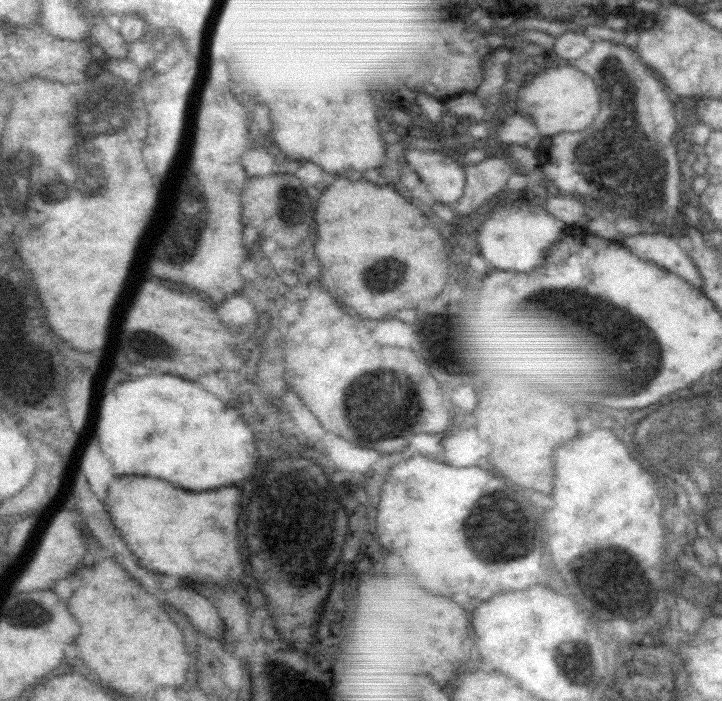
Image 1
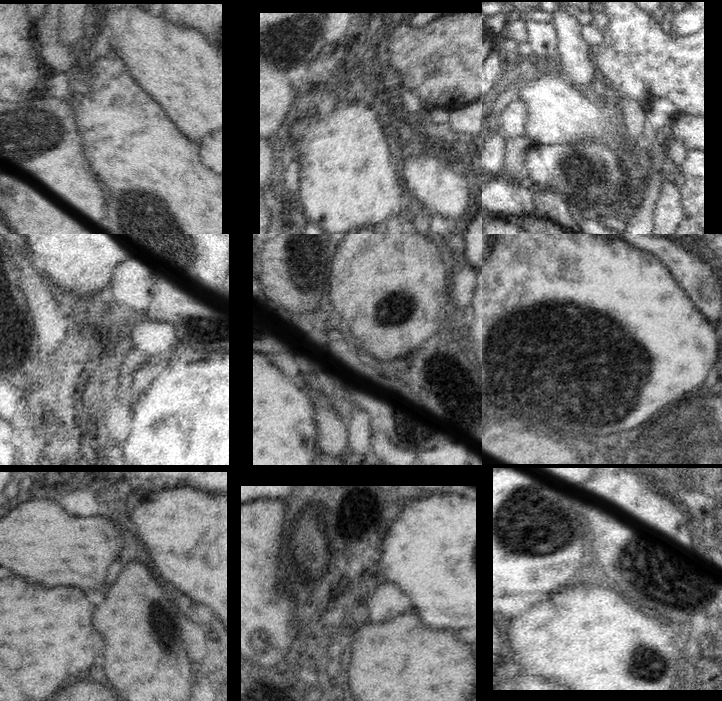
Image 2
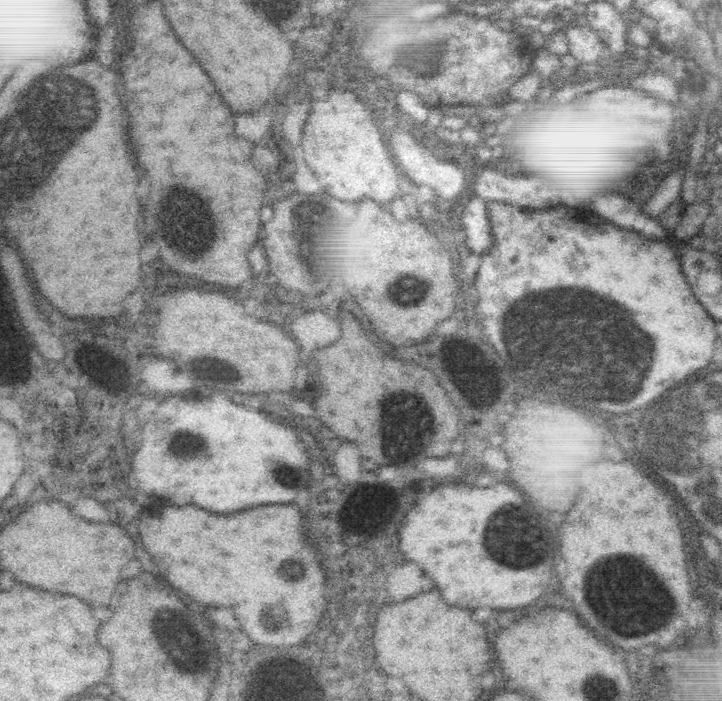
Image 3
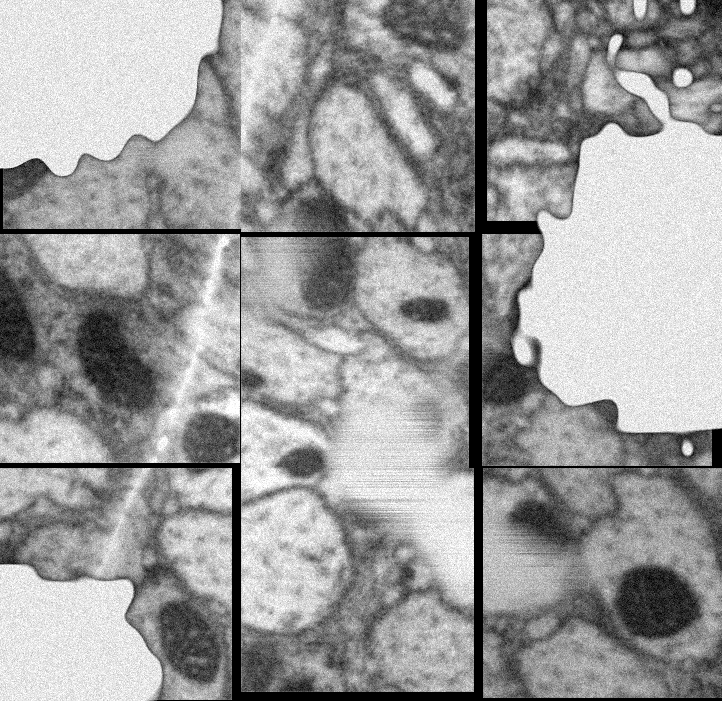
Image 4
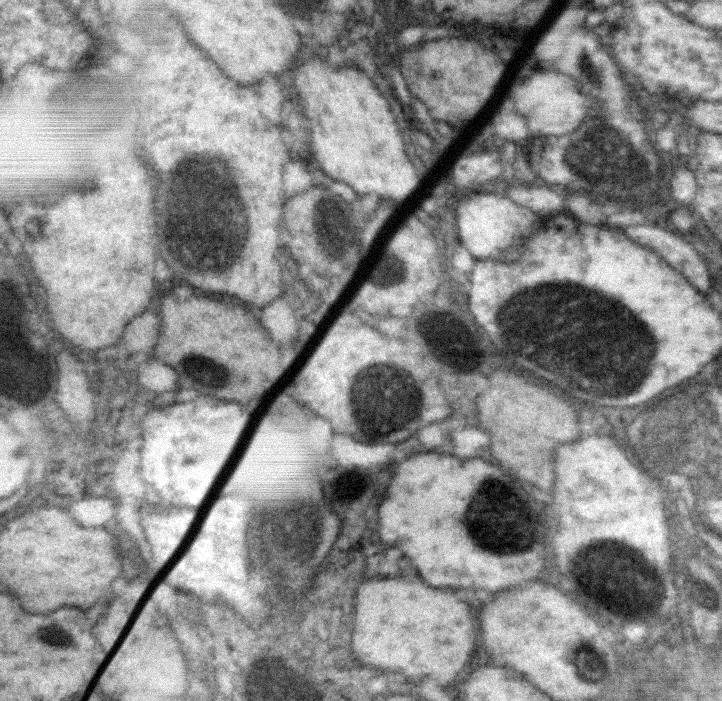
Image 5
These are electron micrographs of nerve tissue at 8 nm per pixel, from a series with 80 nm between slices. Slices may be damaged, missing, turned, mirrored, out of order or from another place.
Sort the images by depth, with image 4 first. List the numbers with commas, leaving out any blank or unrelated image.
4, 3, 2, 5, 1

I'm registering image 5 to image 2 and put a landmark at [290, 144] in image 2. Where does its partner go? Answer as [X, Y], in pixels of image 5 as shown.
[305, 96]

